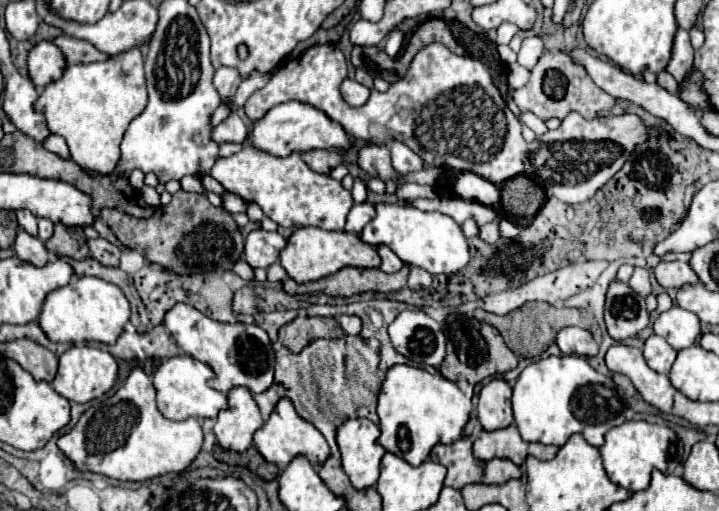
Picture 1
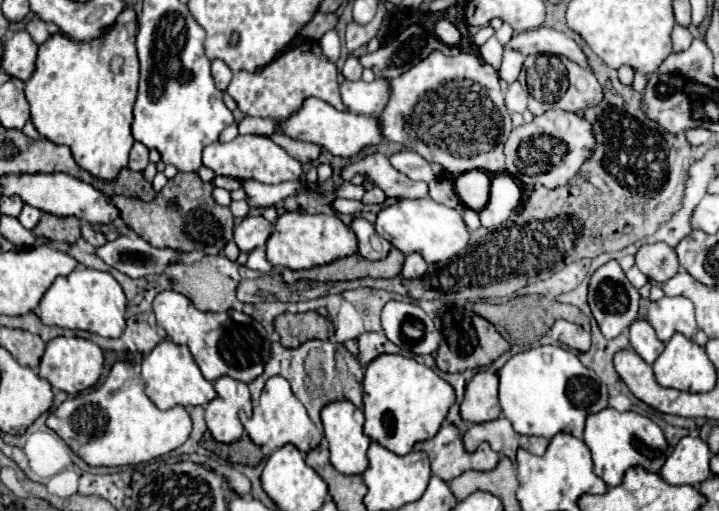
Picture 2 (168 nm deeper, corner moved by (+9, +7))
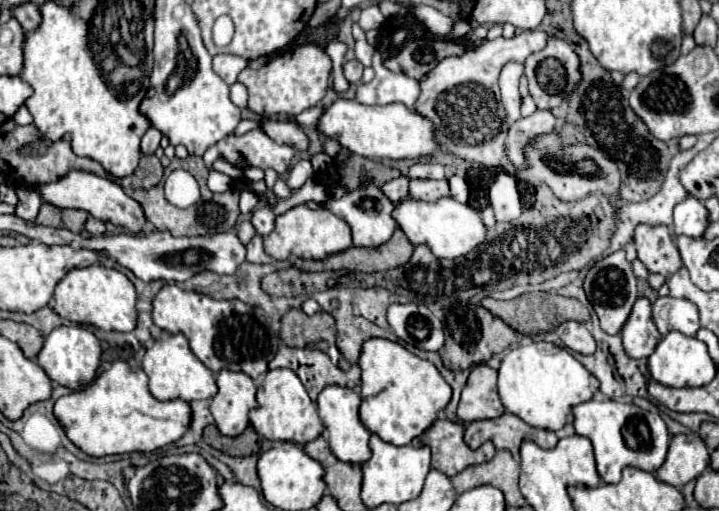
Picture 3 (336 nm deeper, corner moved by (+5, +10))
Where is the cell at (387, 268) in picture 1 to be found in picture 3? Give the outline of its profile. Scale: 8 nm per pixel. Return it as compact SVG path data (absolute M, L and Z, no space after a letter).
M369 185L367 189L353 189L337 201L329 201L325 207L327 211L335 213L337 217L349 223L353 231L353 245L357 247L379 247L387 243L393 231L397 229L395 221L391 221L391 209L393 209L391 201L387 201L387 197L383 197L383 193L373 185Z

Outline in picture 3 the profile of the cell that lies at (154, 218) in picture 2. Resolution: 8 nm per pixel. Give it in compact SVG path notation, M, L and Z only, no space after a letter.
M187 157L187 159L171 159L171 165L169 165L169 173L175 171L175 169L185 169L189 171L199 187L201 187L201 199L187 207L187 209L177 209L173 207L171 203L165 201L163 197L163 183L159 183L157 187L149 189L149 191L131 191L129 197L139 201L141 207L143 207L143 213L147 217L147 221L151 221L159 231L169 231L173 237L179 237L179 235L187 235L187 237L197 237L197 235L213 235L213 233L227 233L231 231L235 225L237 225L237 219L239 219L239 189L229 189L225 193L211 193L207 189L207 173L209 169L203 165L203 159L201 157Z

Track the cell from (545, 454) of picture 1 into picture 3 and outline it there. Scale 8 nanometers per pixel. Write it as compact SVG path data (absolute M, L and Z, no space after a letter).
M503 413L497 419L487 421L473 421L465 429L465 443L471 449L477 449L485 441L493 441L497 449L507 449L515 457L519 455L519 443L523 439L537 443L541 449L549 449L547 441L539 441L539 429L529 429L527 437L523 437L523 429L527 429L527 423L511 413Z

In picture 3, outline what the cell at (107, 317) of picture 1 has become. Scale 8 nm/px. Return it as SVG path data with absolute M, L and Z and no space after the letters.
M89 265L81 269L71 269L55 287L53 311L75 323L95 325L103 331L123 331L129 333L135 329L137 311L135 311L135 287L133 283L117 269L105 269L101 265Z

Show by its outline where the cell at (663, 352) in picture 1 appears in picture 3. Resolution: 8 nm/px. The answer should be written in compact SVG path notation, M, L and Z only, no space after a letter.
M639 297L635 301L635 307L631 311L631 317L621 329L623 347L629 357L645 359L649 357L655 347L661 341L661 333L657 331L653 317L651 317L651 305L645 297Z

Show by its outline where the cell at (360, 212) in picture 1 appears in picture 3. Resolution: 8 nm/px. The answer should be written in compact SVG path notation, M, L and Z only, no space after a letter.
M397 177L397 179L389 181L389 183L385 183L381 187L381 191L391 203L397 205L399 201L403 201L407 197L407 177Z

